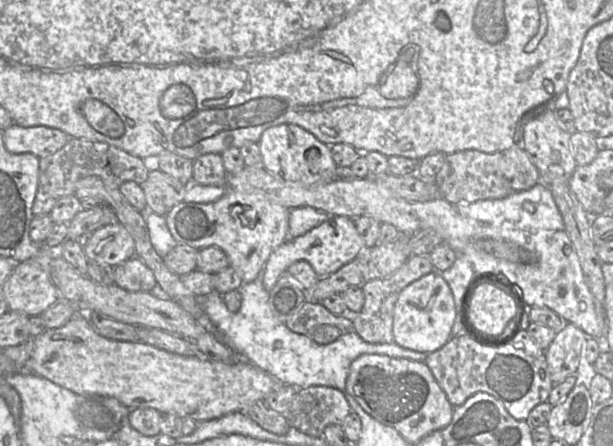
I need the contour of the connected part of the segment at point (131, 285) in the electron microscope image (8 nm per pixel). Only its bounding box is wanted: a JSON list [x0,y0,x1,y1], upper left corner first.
[114,256,156,292]

